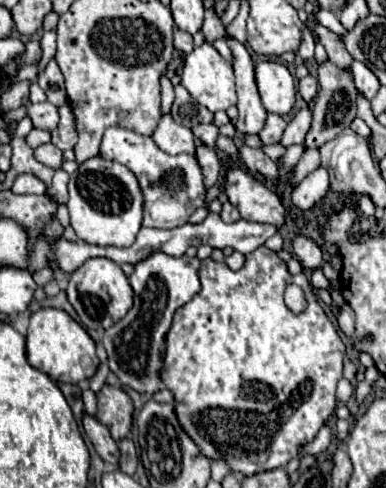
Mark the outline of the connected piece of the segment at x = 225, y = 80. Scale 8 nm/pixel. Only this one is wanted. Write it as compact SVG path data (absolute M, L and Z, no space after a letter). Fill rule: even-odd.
M203 43L201 47L195 47L189 55L183 59L183 71L181 71L181 85L189 91L189 95L209 111L227 111L231 105L237 103L235 93L235 77L231 65L219 55L219 51L211 43Z

